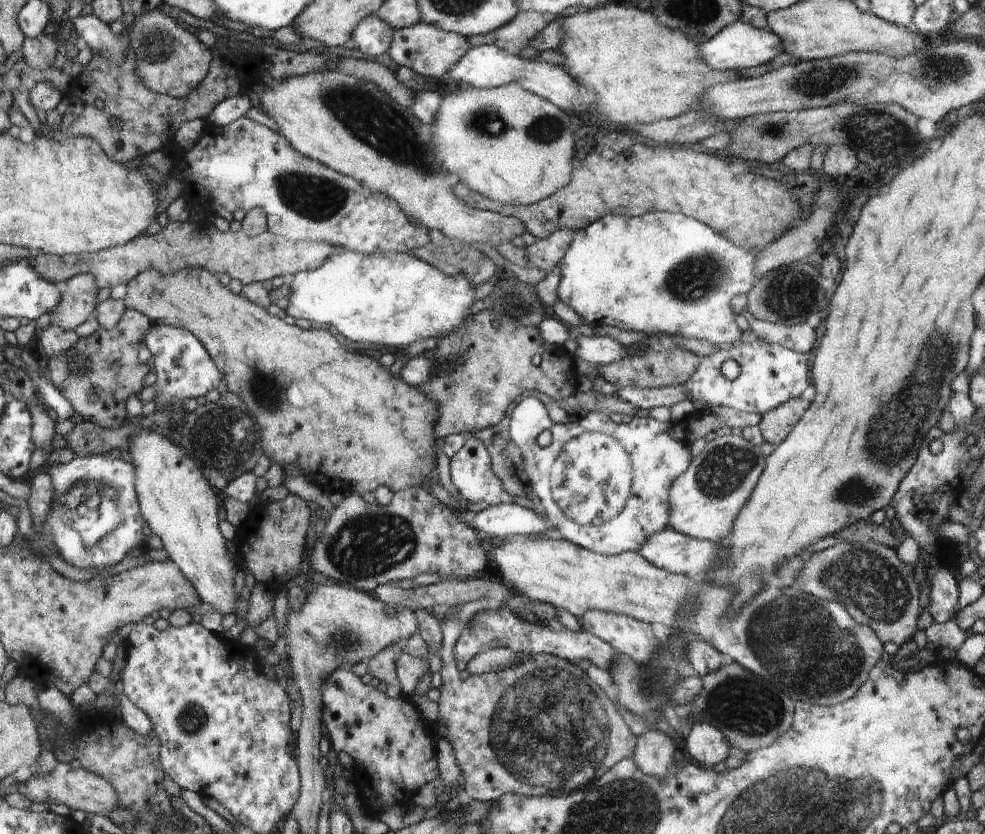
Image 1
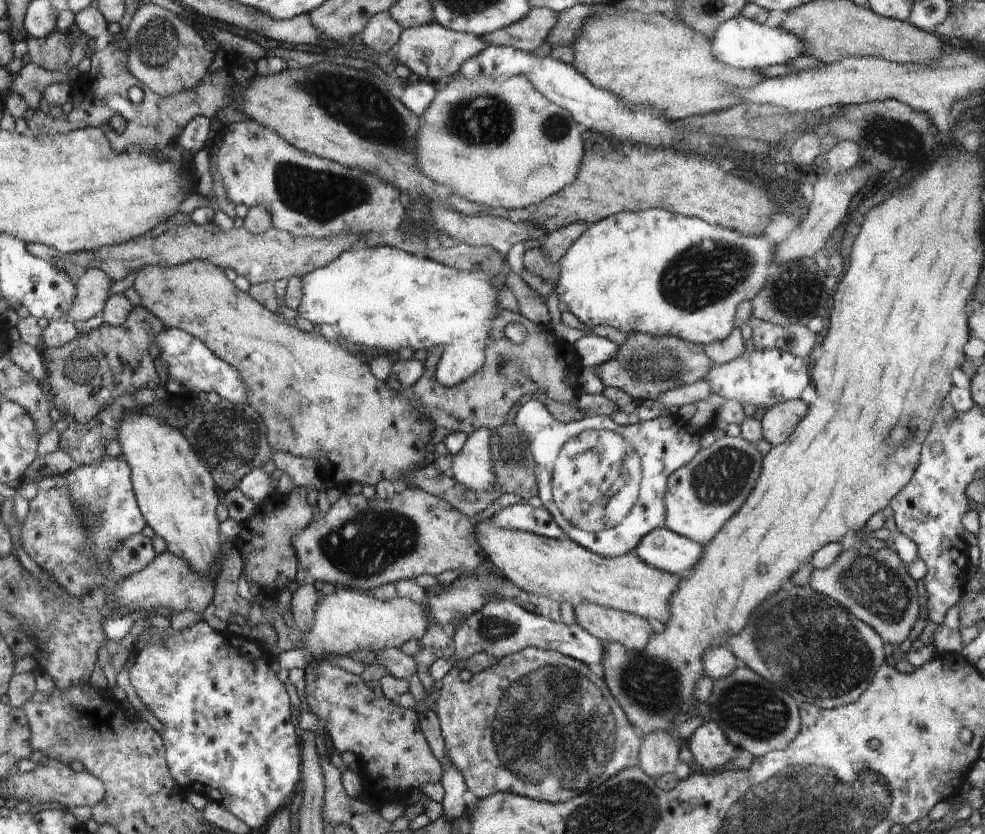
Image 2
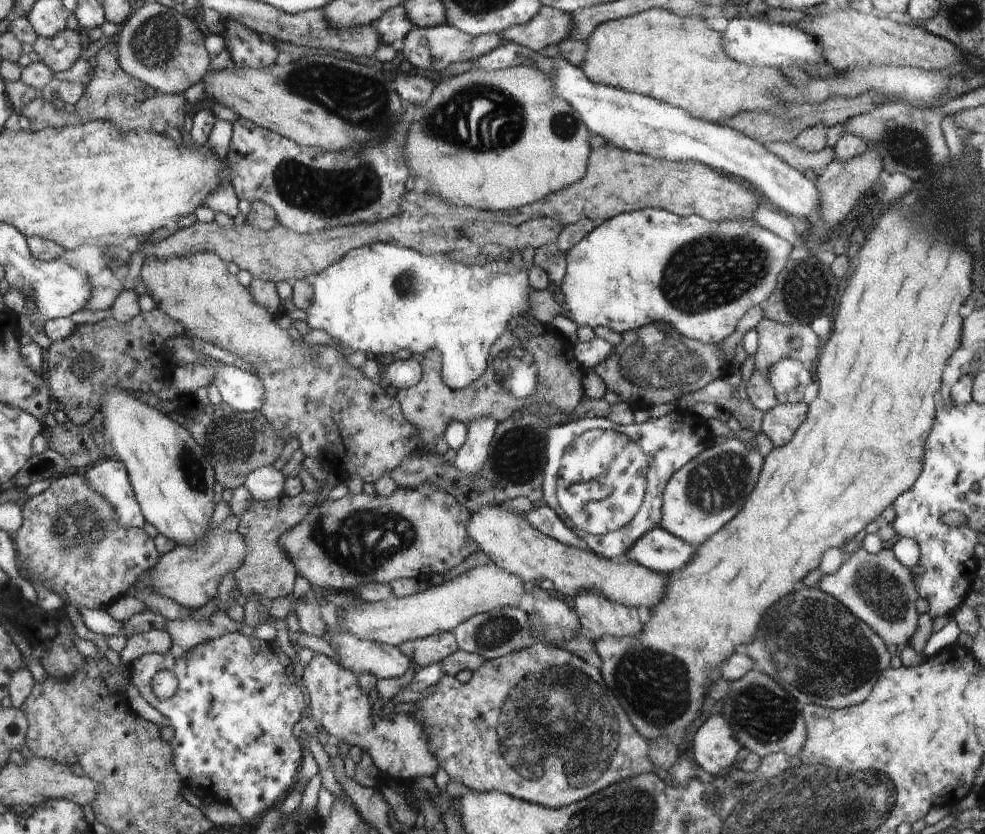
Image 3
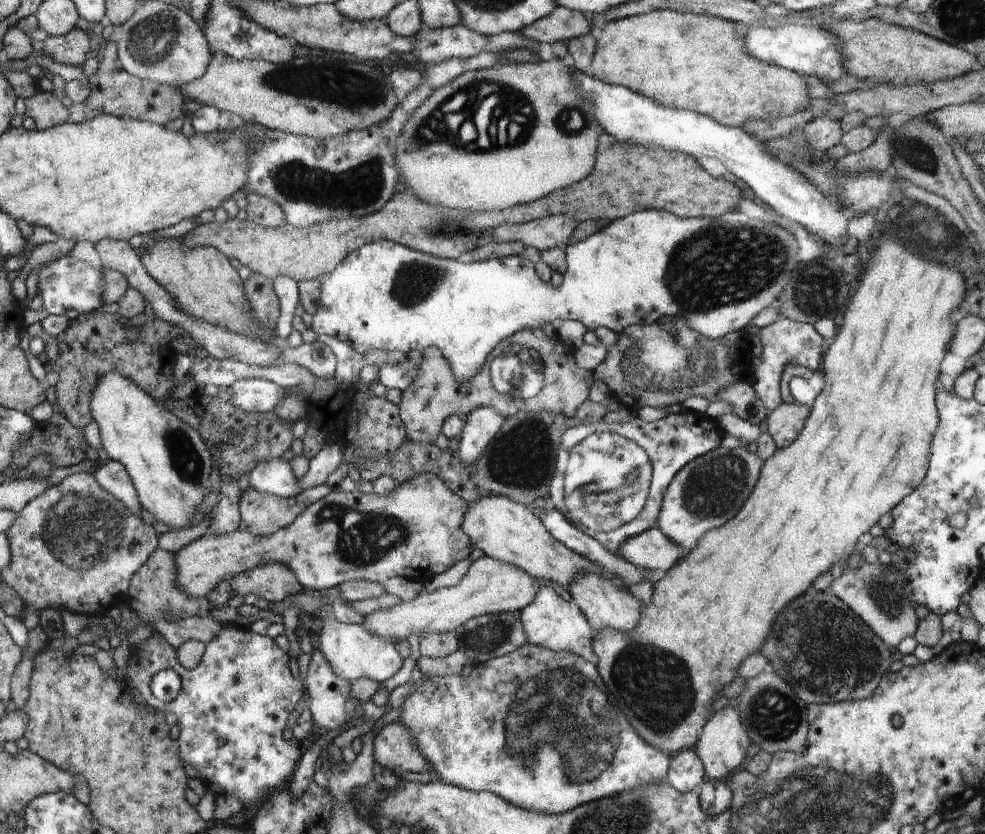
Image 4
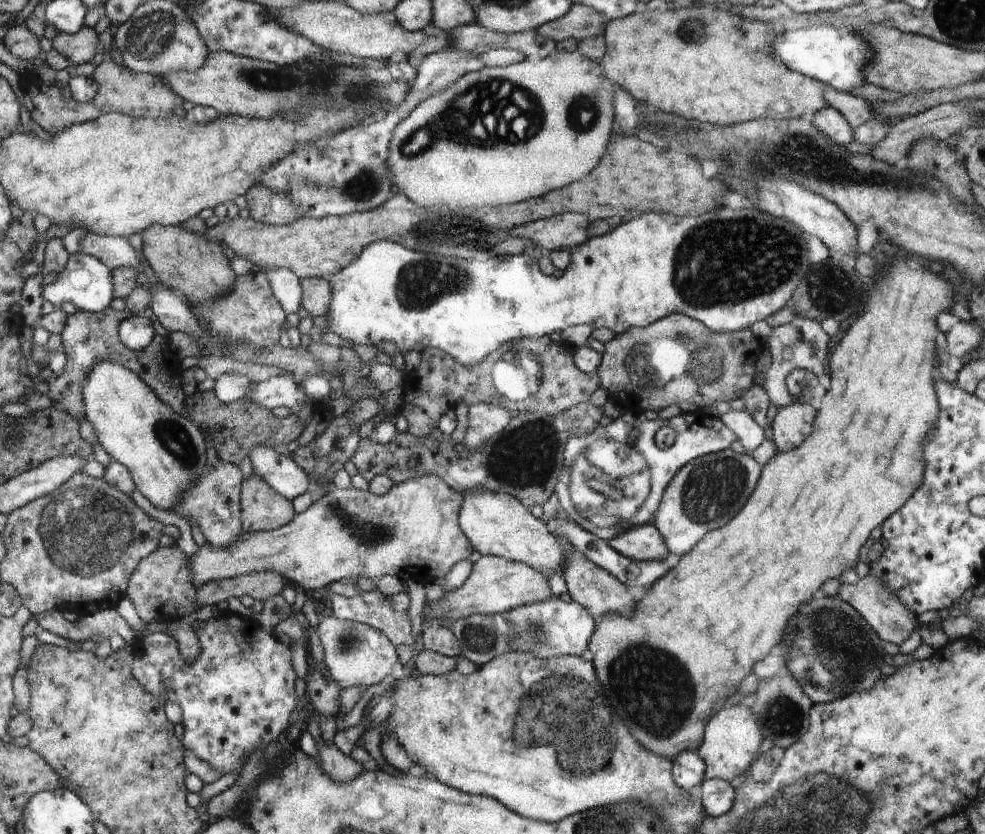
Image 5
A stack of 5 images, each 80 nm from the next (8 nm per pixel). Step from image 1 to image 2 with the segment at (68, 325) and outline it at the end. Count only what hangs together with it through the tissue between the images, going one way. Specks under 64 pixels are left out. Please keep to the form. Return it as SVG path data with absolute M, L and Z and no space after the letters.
M90 267L77 284L77 298L73 308L69 310L69 319L88 320L105 309L110 294L110 286L114 283L103 270Z

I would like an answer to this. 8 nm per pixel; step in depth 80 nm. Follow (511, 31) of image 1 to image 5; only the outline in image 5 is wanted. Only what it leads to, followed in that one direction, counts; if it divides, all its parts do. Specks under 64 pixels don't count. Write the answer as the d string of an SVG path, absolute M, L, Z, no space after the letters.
M575 4L566 16L538 27L536 32L546 40L561 41L567 38L591 39L603 34L605 23L600 13L588 5Z

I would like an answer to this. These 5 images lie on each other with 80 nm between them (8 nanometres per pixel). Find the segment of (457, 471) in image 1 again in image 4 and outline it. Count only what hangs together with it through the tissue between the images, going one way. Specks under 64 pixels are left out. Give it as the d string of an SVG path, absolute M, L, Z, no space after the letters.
M492 407L472 409L466 417L461 432L458 454L463 462L470 464L482 456L490 442L503 426L504 416Z

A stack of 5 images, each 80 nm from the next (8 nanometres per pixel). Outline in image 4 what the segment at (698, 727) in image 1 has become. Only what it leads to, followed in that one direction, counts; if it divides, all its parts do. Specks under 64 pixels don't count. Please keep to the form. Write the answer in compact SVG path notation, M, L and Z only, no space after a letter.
M727 706L714 712L708 719L695 746L695 753L700 757L705 768L705 776L708 776L710 780L723 780L726 776L730 776L732 772L743 767L750 754L749 749L752 742L741 723L737 710L734 706Z

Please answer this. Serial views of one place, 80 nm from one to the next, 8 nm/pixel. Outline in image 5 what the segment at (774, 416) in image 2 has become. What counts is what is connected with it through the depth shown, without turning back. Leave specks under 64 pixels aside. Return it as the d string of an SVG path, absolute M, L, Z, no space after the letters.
M807 402L782 407L771 422L773 442L778 447L778 452L786 452L800 446L804 438L812 432L814 416L816 410Z

